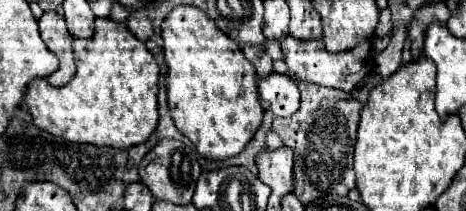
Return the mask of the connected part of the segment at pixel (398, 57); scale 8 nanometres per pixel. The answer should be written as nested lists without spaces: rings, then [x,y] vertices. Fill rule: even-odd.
[[[394,29],[394,31],[392,31],[392,41],[390,41],[390,45],[376,57],[378,73],[380,73],[382,77],[386,77],[386,75],[390,75],[390,73],[396,73],[398,67],[402,65],[404,41],[406,41],[404,29]]]

